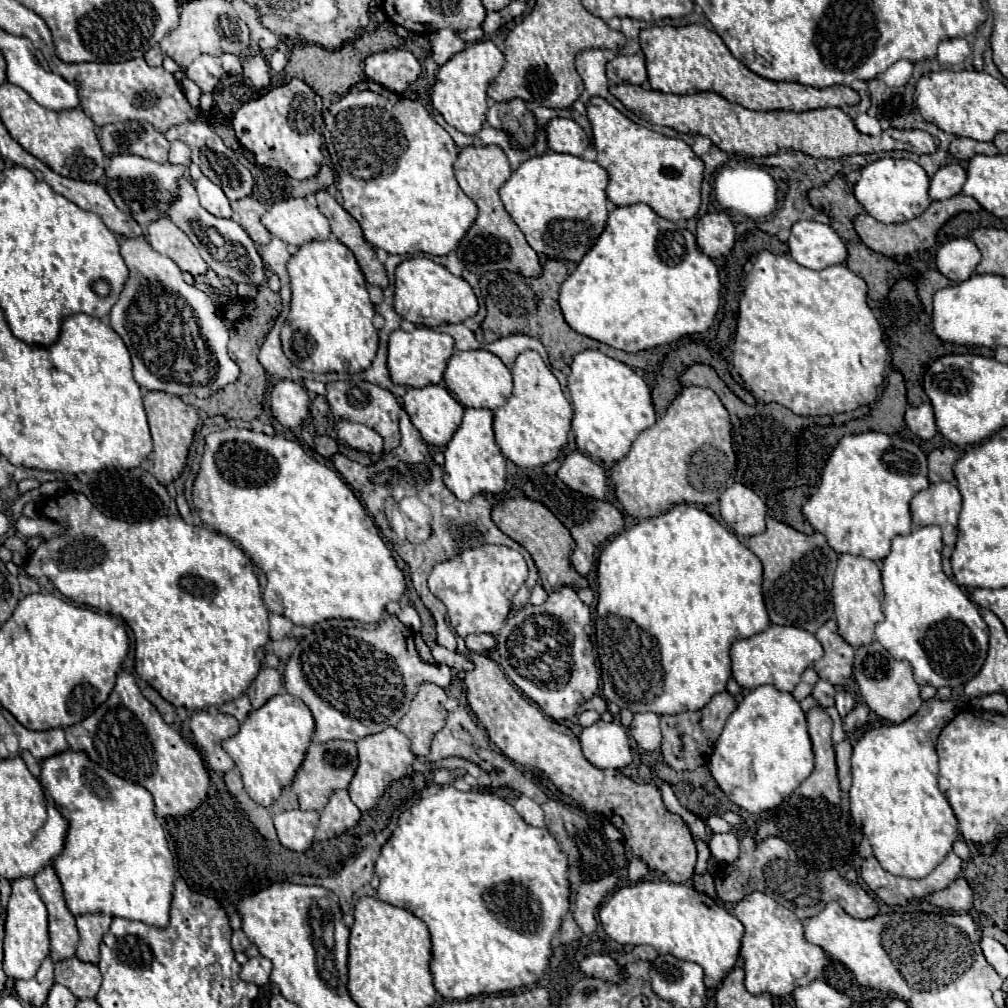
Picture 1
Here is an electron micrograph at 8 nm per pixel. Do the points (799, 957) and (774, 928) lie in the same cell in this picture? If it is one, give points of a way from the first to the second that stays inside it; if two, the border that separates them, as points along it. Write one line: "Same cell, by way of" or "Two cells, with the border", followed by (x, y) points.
Same cell, by way of (794, 933)

